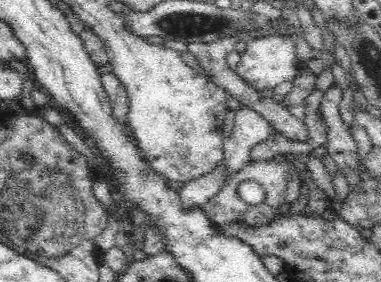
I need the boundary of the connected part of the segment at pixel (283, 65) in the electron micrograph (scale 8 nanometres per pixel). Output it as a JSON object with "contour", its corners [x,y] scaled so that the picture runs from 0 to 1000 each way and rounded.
{"contour":[[[735,121],[709,124],[677,138],[656,138],[643,181],[630,184],[633,213],[619,259],[643,284],[654,305],[680,323],[722,312],[745,284],[769,284],[785,259],[795,223],[782,216],[774,188],[774,160],[759,128]]]}

